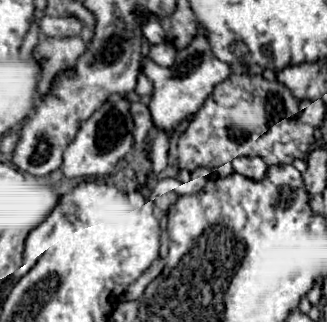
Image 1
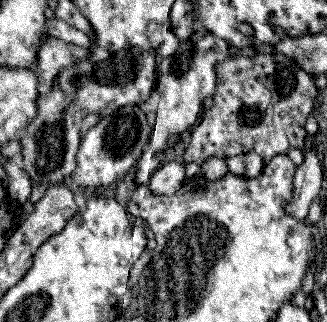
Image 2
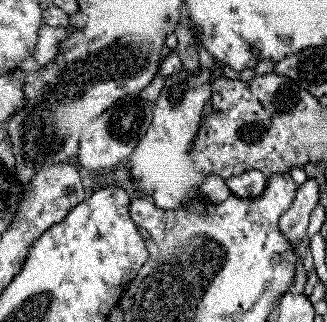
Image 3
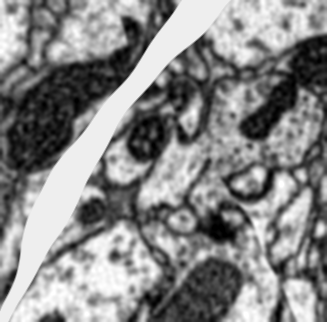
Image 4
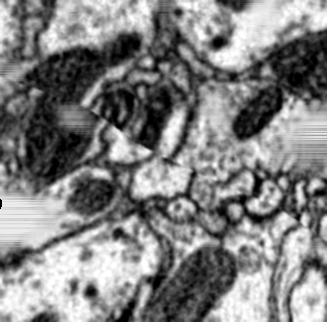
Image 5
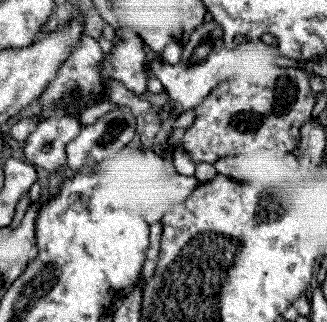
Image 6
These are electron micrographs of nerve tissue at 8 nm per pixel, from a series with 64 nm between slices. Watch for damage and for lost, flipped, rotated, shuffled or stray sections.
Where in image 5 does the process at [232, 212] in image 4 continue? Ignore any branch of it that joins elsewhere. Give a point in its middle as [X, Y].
[235, 211]

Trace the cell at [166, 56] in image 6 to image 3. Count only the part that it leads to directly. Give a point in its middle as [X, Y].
[172, 66]

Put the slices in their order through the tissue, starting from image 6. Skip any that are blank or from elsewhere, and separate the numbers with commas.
6, 1, 2, 3, 4, 5

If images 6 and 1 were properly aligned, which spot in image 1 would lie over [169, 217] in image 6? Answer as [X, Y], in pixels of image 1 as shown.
[184, 210]

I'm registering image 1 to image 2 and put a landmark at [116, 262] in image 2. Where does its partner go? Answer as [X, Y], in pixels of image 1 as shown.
[123, 247]

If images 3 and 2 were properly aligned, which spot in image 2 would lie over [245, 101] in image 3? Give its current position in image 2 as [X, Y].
[245, 86]

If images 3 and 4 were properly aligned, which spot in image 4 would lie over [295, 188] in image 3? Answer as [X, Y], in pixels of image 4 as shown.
[295, 180]

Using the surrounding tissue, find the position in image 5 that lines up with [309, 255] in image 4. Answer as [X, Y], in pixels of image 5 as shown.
[315, 268]

